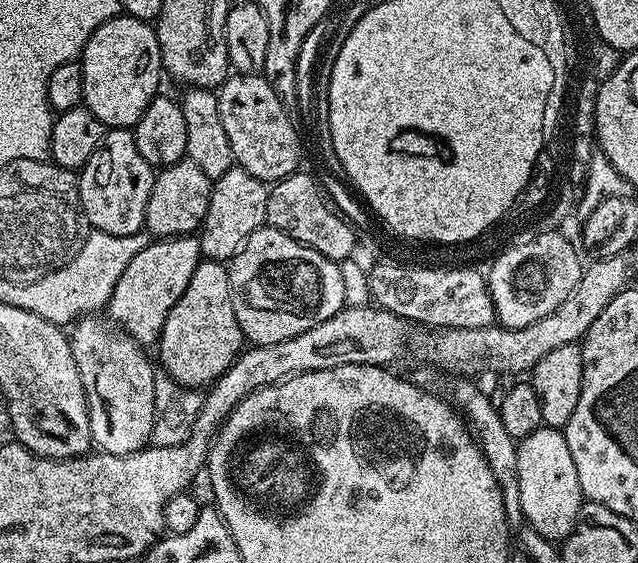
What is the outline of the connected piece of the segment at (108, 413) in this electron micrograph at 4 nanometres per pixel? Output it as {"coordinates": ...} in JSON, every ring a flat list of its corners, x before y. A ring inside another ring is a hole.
{"coordinates":[[97,313,79,318,69,327,68,337,72,356,76,360,76,372,80,372,80,384,84,384,84,396,88,404,88,424,90,441,103,454,124,456,137,450,144,450,151,445,152,424,156,412,156,384,154,375,156,366,146,359,141,345,115,328,105,317]]}

